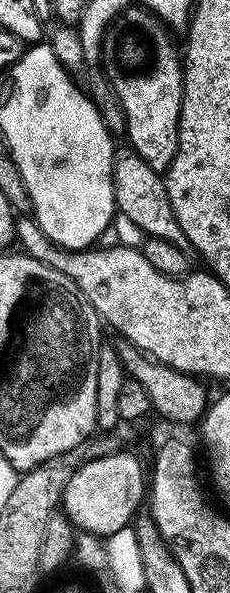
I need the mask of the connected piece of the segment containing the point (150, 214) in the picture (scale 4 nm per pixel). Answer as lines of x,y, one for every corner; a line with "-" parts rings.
128,145
118,146
113,153
113,202
120,218
122,215
131,226
138,227
142,236
162,238
182,251
190,250
187,237
173,216
162,172
151,169
151,165
147,165
147,161
143,161
143,157

